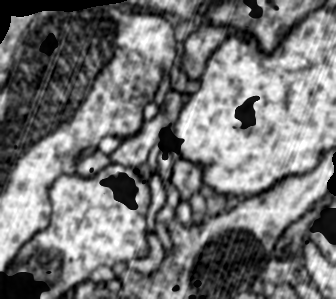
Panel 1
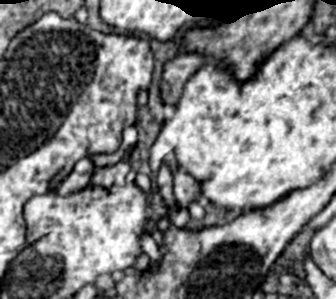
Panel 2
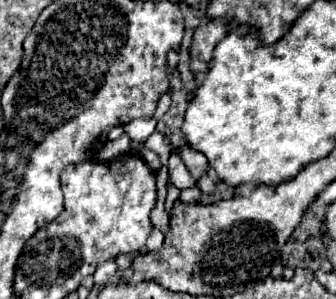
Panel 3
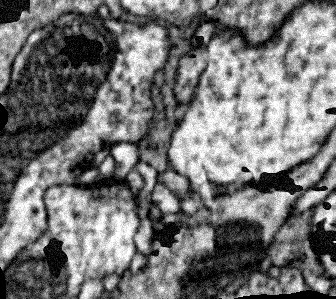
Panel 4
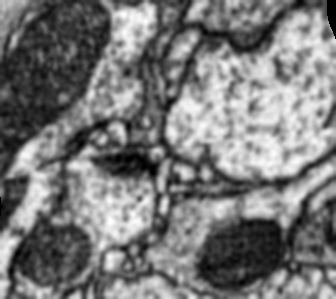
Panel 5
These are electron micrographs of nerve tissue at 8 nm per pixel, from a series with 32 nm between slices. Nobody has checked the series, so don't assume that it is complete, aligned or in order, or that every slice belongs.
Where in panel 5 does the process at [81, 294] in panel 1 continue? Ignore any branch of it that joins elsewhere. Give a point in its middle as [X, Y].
[113, 260]

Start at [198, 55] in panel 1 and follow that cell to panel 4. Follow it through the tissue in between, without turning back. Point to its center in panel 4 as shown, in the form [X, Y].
[192, 66]

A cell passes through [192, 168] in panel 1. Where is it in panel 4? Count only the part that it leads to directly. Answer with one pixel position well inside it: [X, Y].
[178, 185]

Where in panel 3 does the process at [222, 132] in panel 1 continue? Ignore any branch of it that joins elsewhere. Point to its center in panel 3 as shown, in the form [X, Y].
[264, 112]

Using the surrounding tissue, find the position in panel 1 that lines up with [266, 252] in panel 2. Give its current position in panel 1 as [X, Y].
[266, 239]

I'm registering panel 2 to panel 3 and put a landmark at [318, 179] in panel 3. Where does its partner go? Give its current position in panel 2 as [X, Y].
[306, 207]

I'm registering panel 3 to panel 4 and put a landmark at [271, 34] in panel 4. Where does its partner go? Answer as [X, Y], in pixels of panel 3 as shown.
[281, 35]

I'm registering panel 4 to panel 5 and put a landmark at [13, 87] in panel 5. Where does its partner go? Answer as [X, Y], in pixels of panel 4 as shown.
[19, 109]

